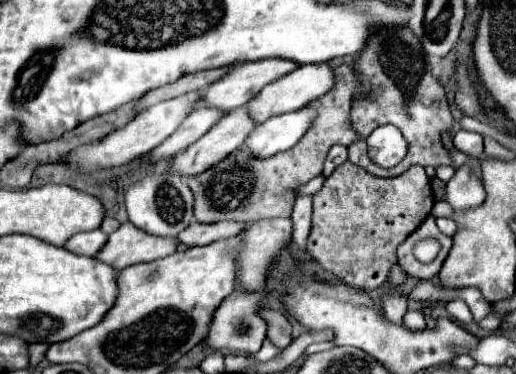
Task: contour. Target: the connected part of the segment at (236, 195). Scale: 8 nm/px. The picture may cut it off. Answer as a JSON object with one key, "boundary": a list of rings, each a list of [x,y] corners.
{"boundary":[[[352,65],[336,67],[336,87],[324,97],[312,101],[318,107],[318,117],[302,137],[302,141],[284,153],[276,153],[266,159],[254,159],[246,149],[230,153],[222,163],[210,167],[202,175],[186,175],[184,181],[194,193],[194,217],[200,223],[216,223],[224,219],[234,221],[260,221],[274,217],[290,217],[296,201],[296,189],[306,185],[310,179],[318,177],[324,169],[324,159],[332,145],[352,145],[360,135],[352,129],[350,109],[354,99],[362,95],[362,83],[356,77]]]}

